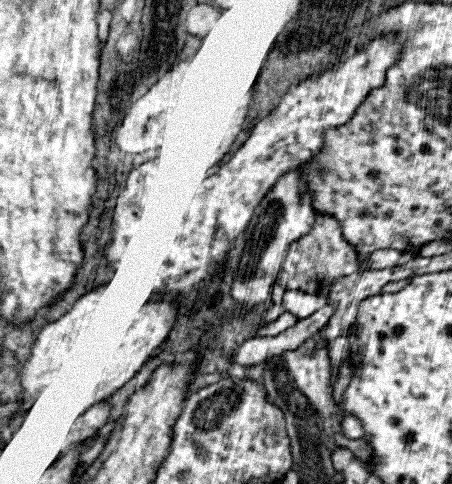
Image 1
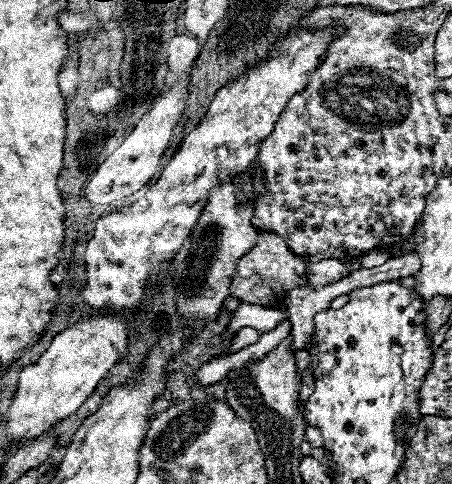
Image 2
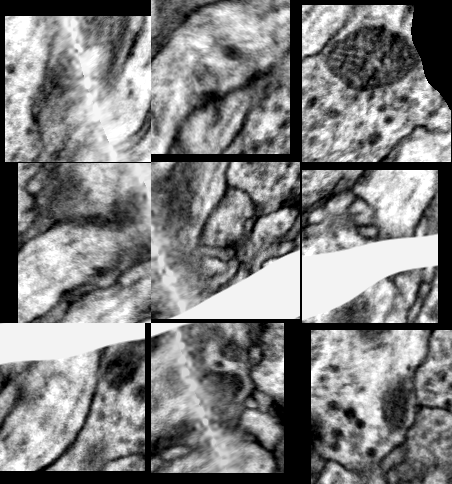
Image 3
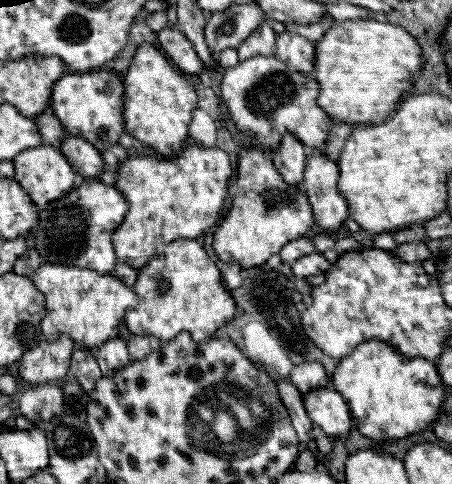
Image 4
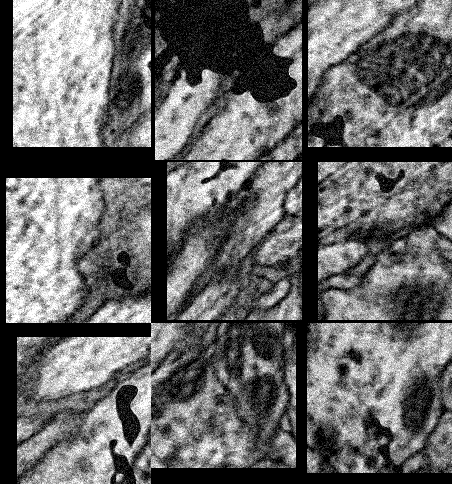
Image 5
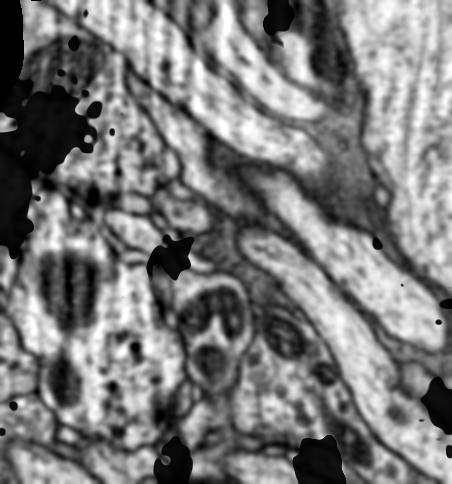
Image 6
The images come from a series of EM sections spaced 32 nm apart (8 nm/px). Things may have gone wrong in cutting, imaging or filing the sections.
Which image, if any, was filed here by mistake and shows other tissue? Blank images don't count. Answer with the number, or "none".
4

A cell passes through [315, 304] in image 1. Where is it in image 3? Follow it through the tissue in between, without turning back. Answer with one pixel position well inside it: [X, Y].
[214, 266]

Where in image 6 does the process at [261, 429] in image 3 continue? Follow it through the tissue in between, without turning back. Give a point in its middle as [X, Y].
[276, 403]

